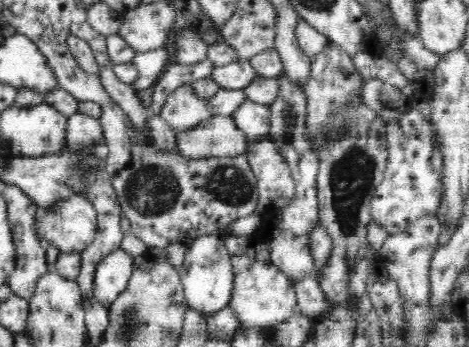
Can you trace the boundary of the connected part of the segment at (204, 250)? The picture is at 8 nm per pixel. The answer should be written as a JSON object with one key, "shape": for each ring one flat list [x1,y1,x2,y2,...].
{"shape":[[219,234,202,236,186,249,183,267,178,274,188,309,195,309,209,316,230,307,235,278,231,258,223,244,223,237]]}

